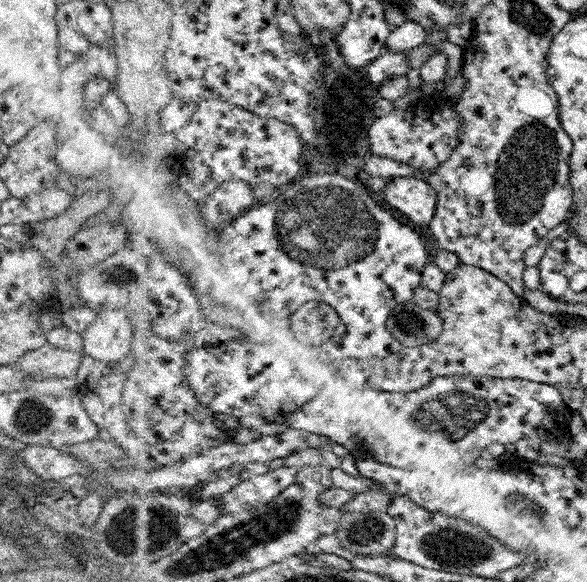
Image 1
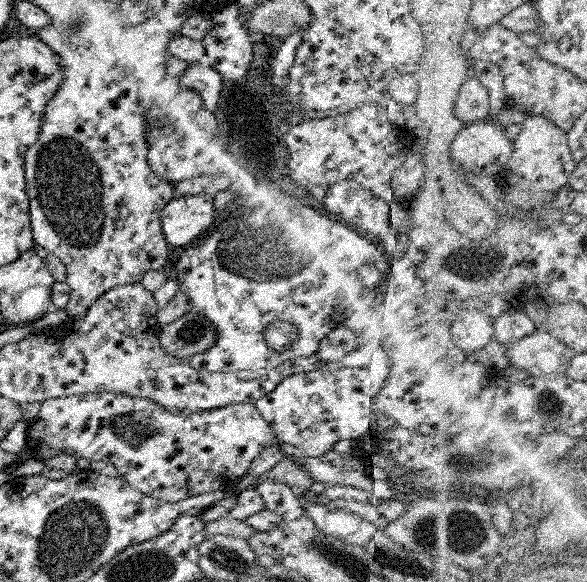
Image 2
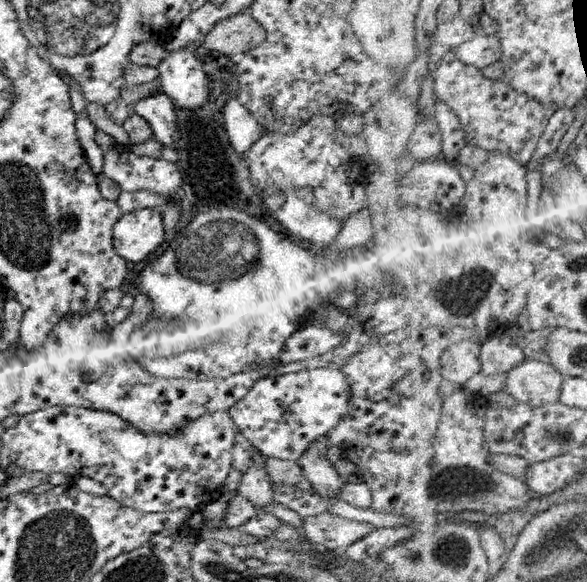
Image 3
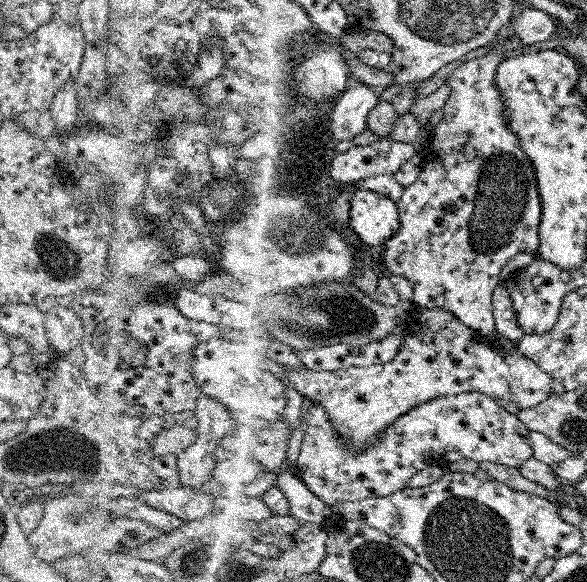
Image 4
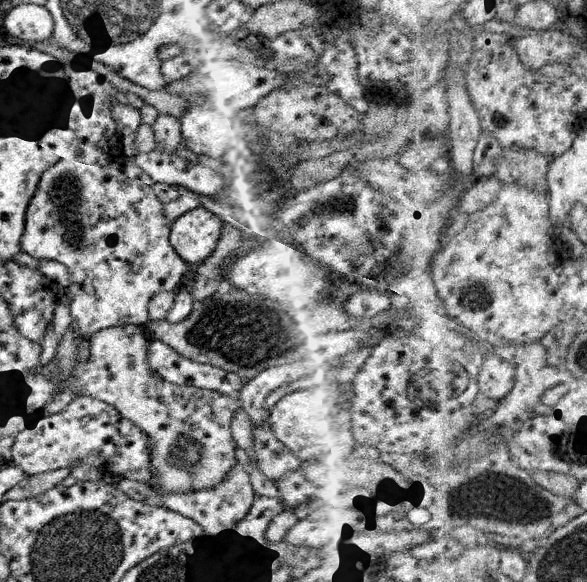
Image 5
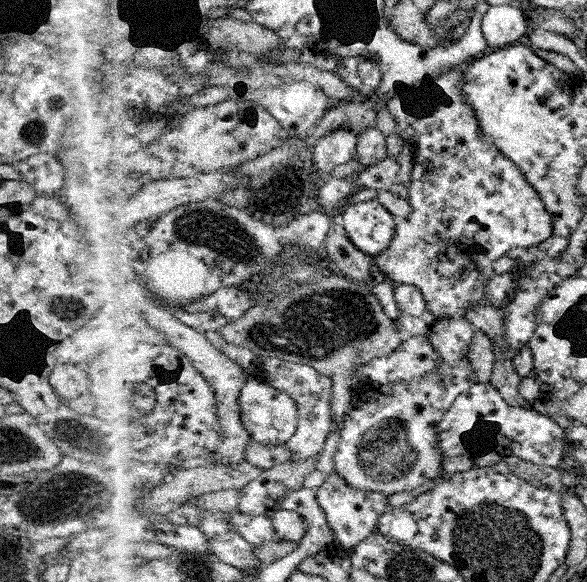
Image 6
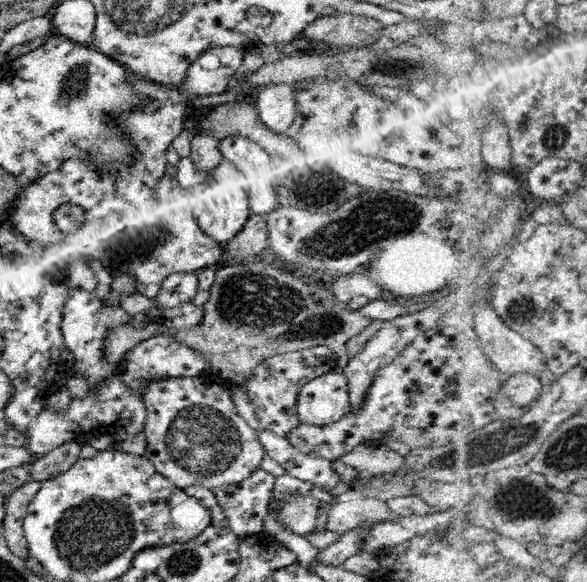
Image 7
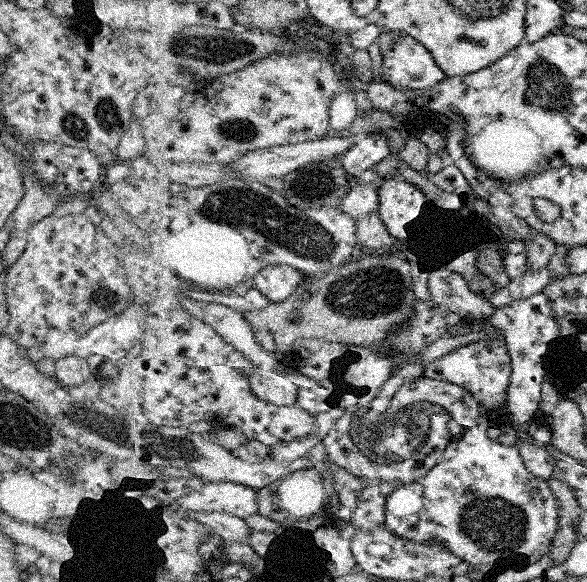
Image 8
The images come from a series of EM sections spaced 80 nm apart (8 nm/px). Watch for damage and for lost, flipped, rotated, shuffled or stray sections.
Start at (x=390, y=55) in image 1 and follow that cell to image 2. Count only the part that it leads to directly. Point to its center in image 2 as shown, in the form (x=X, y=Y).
(x=205, y=81)

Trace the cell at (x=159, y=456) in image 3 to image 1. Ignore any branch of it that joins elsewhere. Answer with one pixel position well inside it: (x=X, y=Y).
(x=421, y=438)

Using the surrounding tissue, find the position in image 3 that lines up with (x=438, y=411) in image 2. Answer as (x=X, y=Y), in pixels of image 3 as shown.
(x=415, y=434)

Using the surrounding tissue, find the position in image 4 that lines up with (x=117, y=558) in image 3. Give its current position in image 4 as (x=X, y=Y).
(x=406, y=545)

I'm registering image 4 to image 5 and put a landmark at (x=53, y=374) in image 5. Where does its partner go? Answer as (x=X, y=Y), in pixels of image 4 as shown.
(x=503, y=368)

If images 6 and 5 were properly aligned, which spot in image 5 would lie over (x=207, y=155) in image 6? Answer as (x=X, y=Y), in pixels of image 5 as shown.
(x=329, y=136)

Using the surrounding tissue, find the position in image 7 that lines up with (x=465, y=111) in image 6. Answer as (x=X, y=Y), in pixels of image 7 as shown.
(x=109, y=103)

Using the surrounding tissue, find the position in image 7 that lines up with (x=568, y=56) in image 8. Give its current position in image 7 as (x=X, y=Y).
(x=51, y=62)

